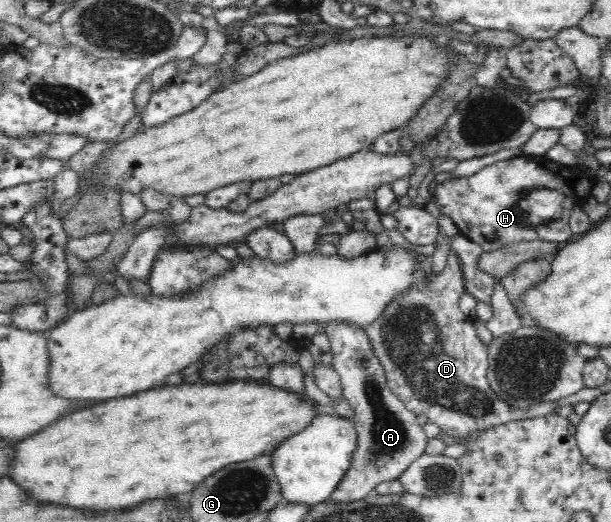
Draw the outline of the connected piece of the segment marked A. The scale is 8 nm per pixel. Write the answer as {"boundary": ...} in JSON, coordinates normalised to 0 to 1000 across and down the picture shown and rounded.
{"boundary":[[[543,615],[534,623],[532,636],[542,657],[545,705],[556,720],[561,761],[581,787],[576,805],[584,826],[584,858],[566,910],[534,960],[566,967],[599,956],[625,923],[653,918],[684,875],[697,870],[702,841],[692,816],[684,812],[684,797],[633,738],[632,709],[612,678],[602,636],[568,615]]]}

